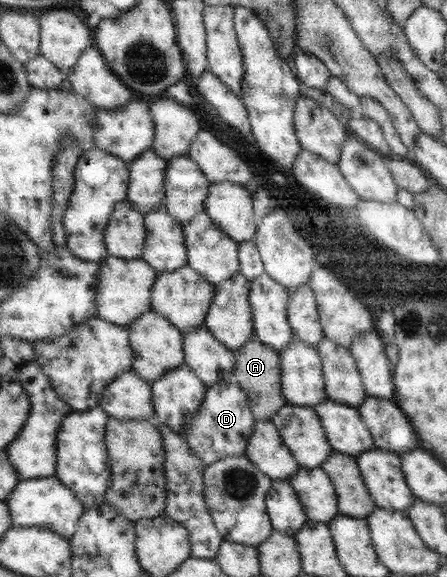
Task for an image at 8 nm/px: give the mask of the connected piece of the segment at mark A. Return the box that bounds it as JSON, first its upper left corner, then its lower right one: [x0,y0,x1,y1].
[232,335,287,420]

